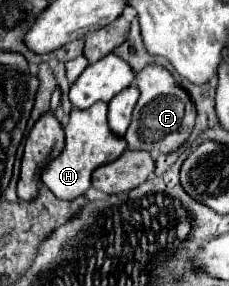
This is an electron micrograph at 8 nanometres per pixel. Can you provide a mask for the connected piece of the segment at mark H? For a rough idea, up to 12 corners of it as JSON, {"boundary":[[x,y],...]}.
{"boundary":[[106,103],[72,109],[66,147],[40,173],[72,201],[96,167],[126,143],[106,119]]}

